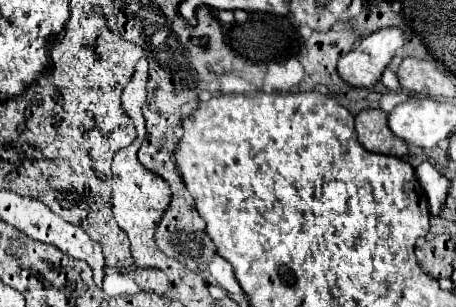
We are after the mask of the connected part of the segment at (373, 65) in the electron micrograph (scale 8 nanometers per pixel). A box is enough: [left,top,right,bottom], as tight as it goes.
[336,28,406,88]

